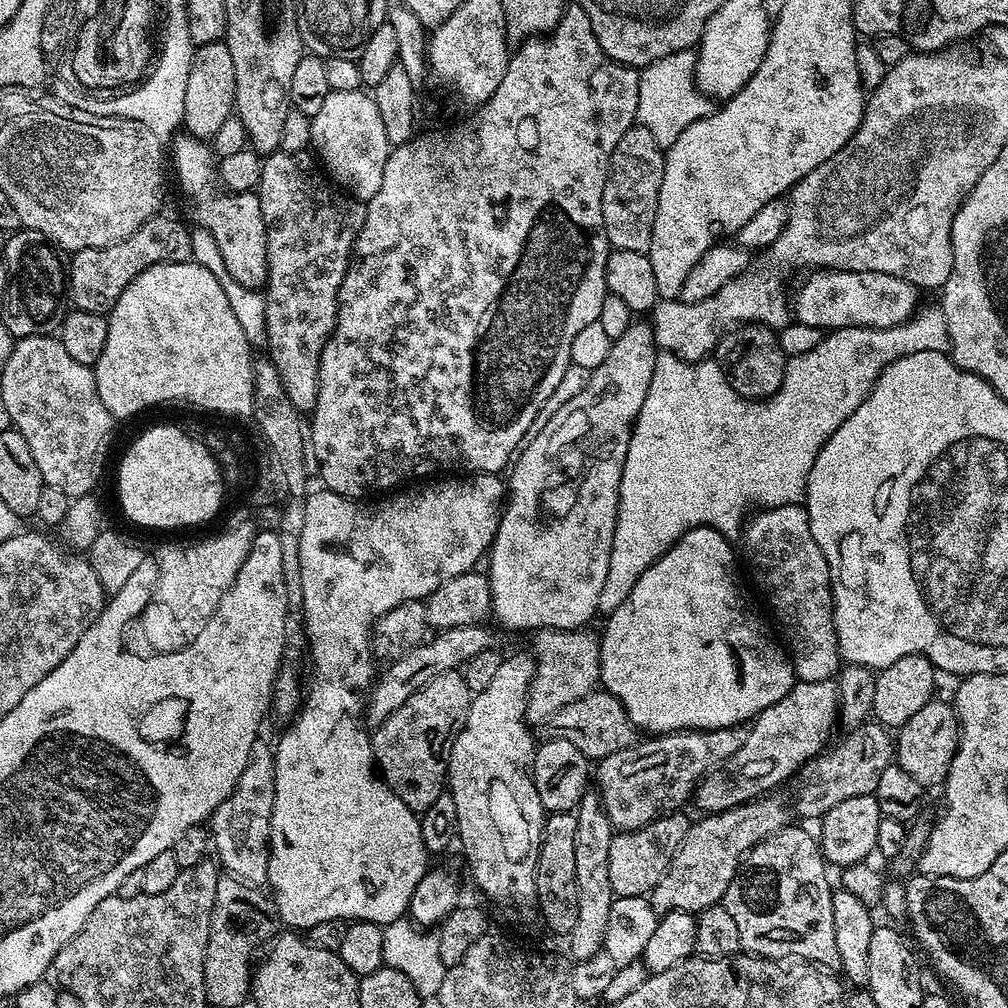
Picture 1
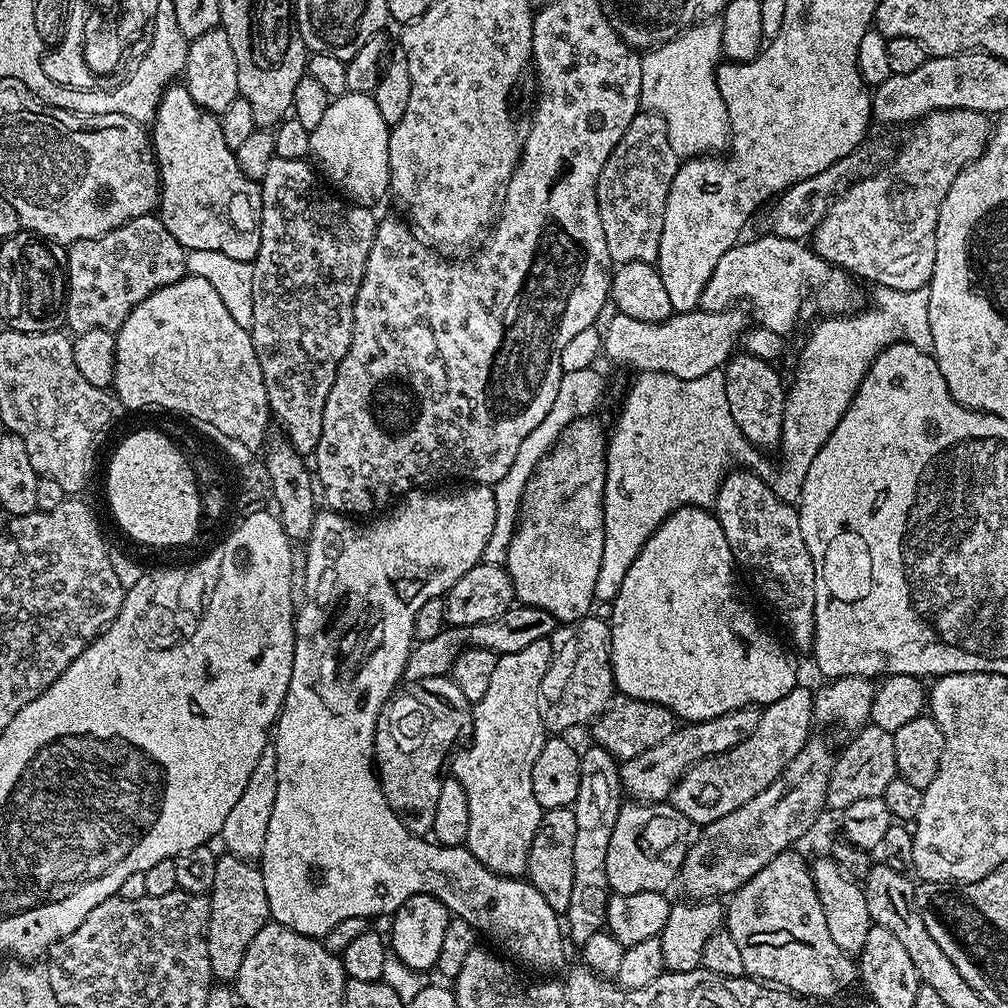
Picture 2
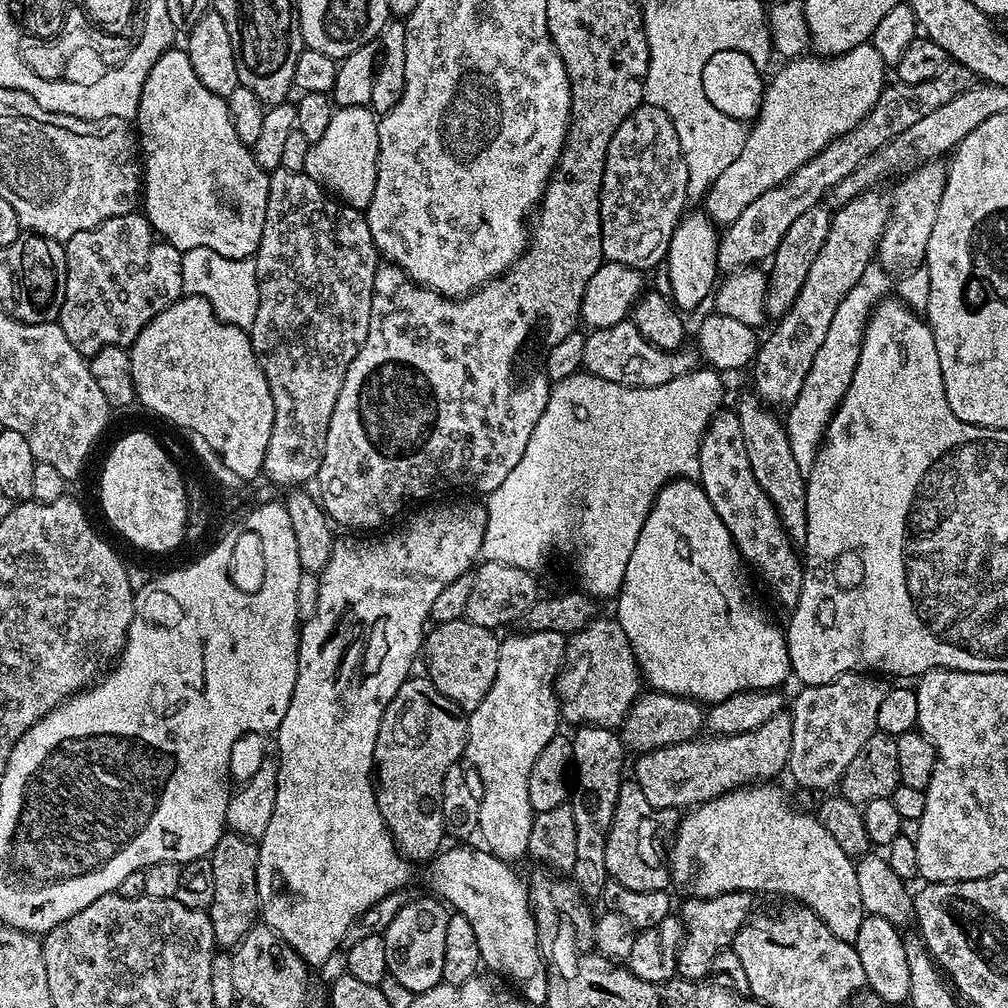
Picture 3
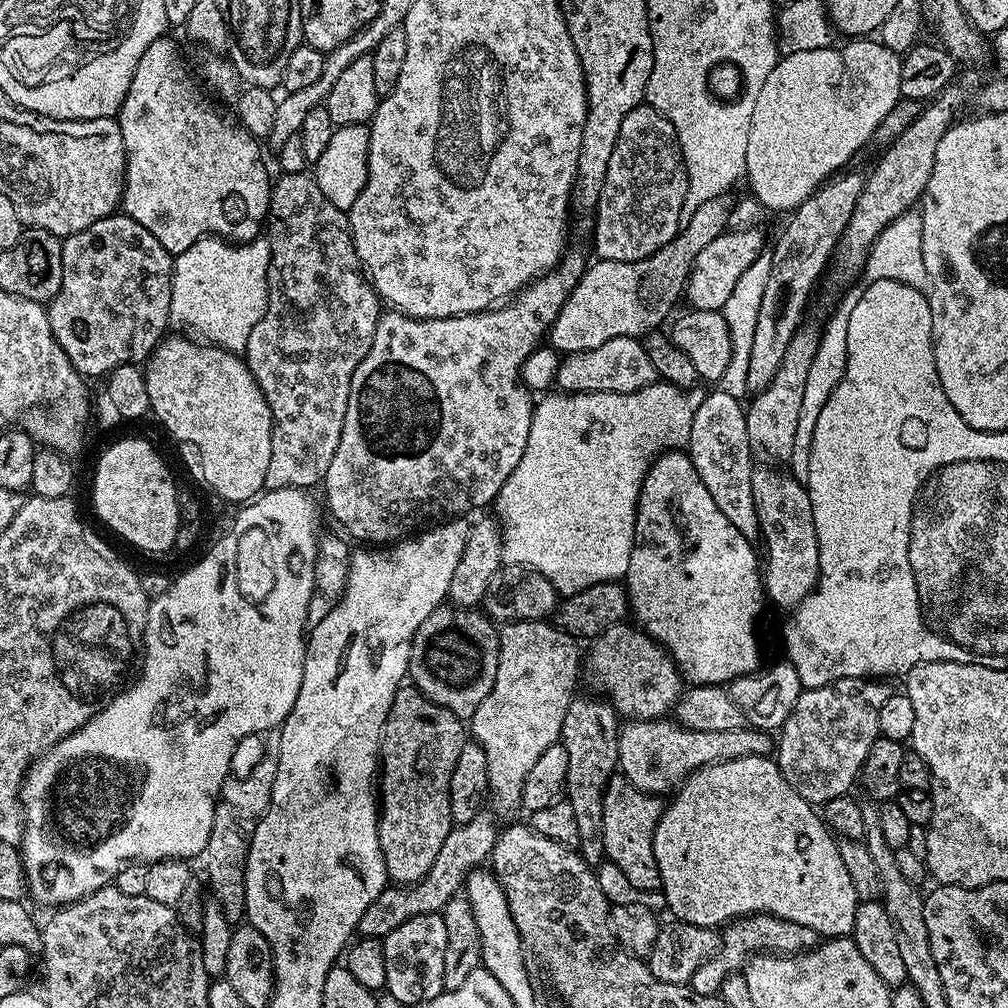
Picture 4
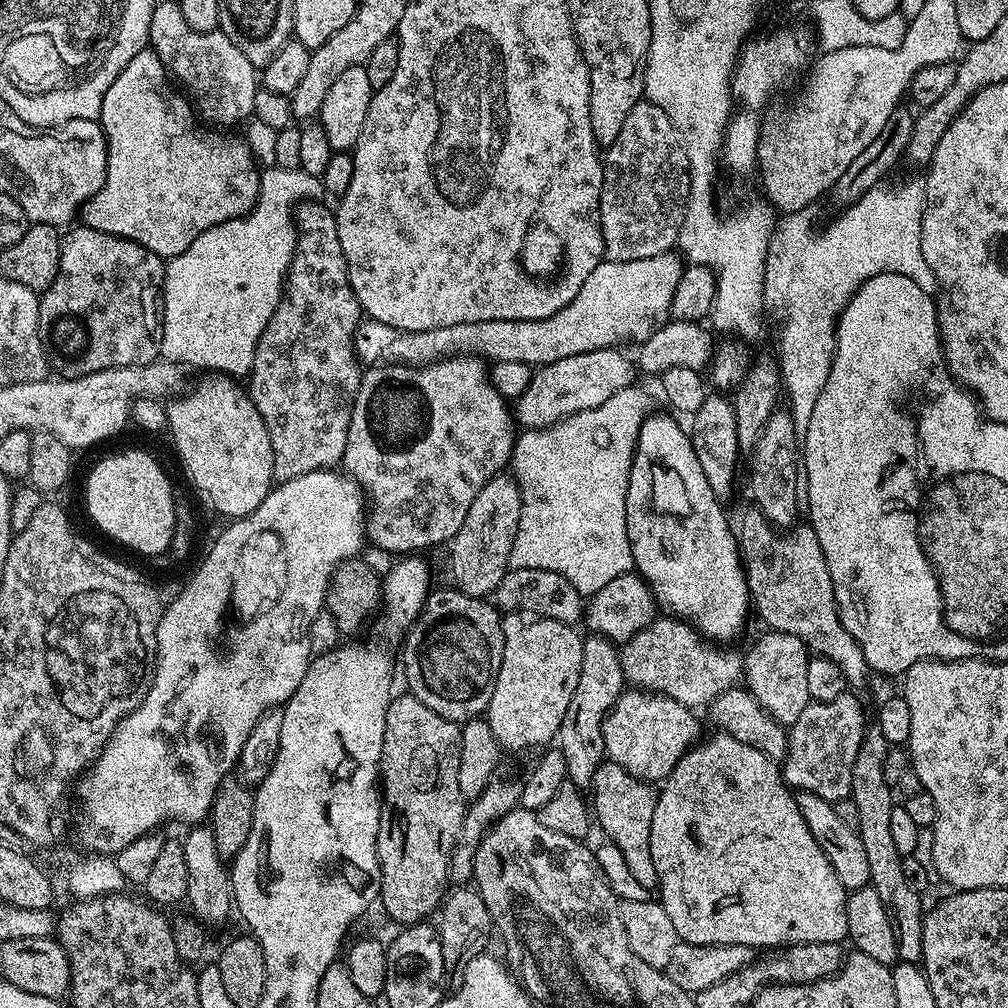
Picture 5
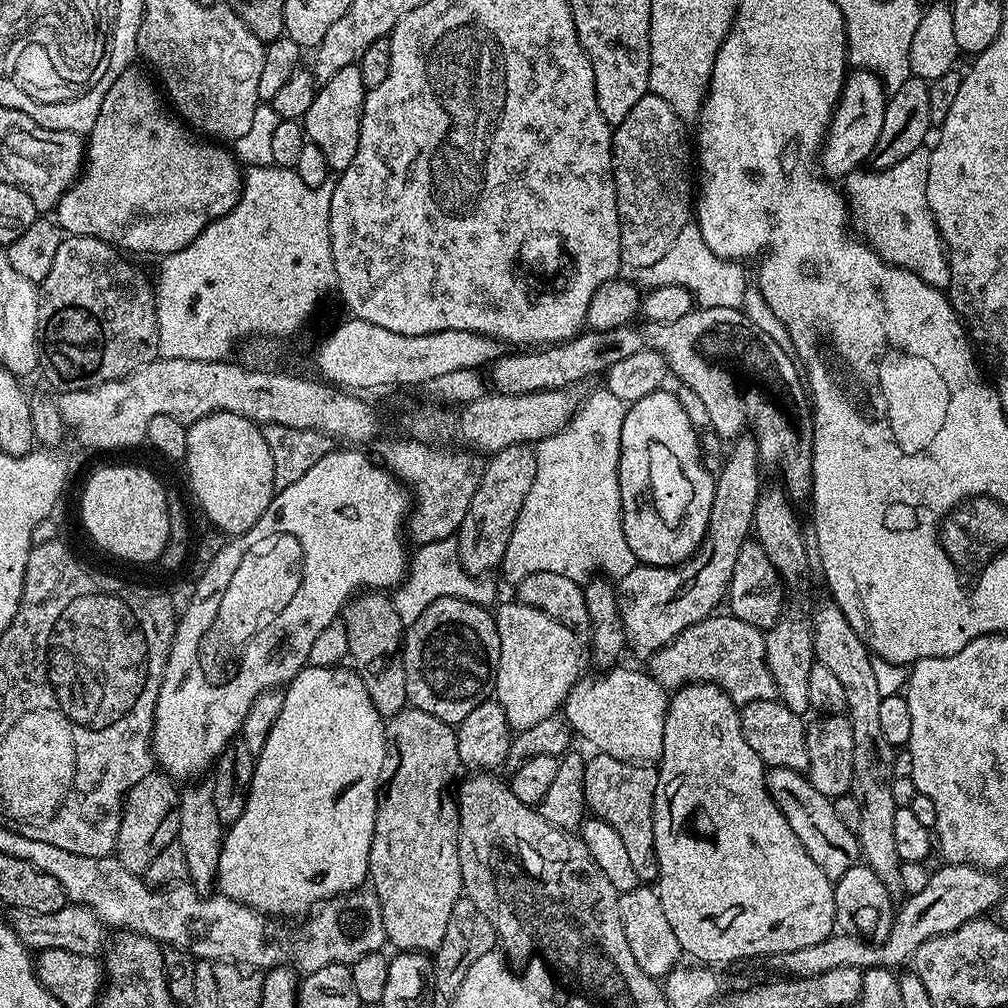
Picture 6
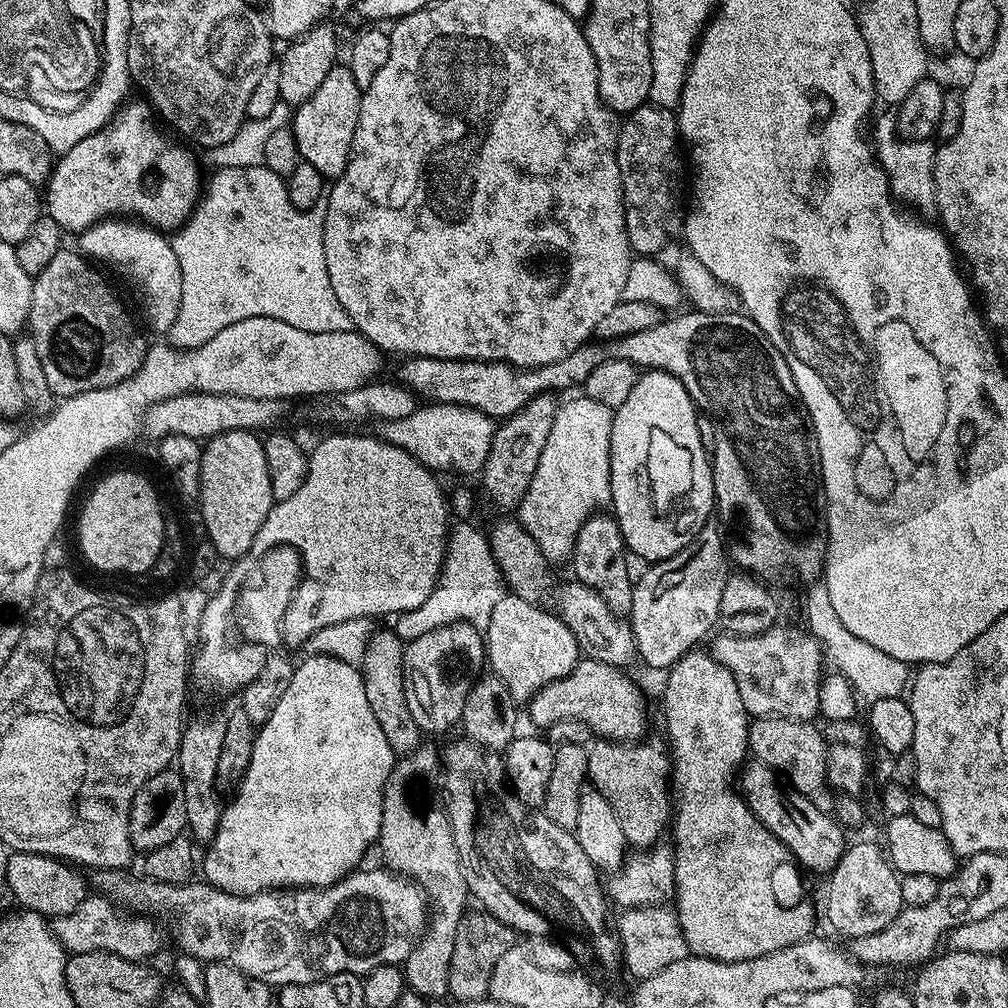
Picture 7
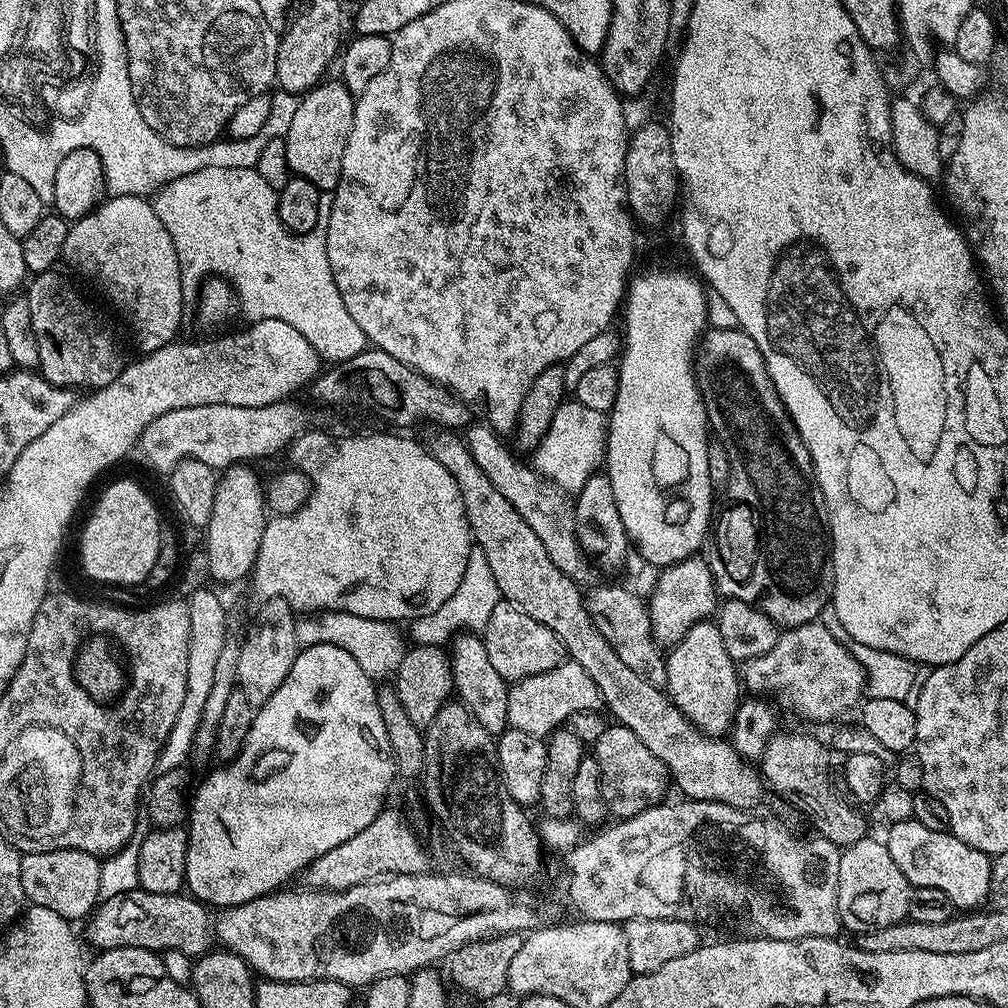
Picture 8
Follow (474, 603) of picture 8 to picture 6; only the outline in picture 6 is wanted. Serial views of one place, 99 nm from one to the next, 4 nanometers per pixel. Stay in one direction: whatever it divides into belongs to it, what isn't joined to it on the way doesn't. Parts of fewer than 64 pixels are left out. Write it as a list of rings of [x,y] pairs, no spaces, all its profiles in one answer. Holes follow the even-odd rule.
[[[455,539],[421,544],[415,551],[411,553],[408,570],[402,583],[395,589],[392,596],[394,610],[398,610],[398,618],[402,618],[404,625],[413,624],[424,613],[426,606],[438,602],[438,598],[453,596],[475,604],[491,605],[491,600],[496,596],[495,582],[492,578],[471,576],[466,571],[458,558]]]

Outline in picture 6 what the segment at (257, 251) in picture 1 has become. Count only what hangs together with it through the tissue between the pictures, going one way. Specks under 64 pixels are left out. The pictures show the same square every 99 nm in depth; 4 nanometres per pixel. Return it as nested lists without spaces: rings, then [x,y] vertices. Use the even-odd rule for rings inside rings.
[[[136,71],[123,72],[106,90],[102,110],[86,136],[84,166],[56,203],[54,219],[67,235],[98,238],[128,254],[153,252],[156,258],[163,258],[190,246],[208,224],[234,210],[242,187],[242,168],[235,155],[224,149],[227,147],[189,131],[185,121],[166,107],[158,88],[156,93],[155,86]]]

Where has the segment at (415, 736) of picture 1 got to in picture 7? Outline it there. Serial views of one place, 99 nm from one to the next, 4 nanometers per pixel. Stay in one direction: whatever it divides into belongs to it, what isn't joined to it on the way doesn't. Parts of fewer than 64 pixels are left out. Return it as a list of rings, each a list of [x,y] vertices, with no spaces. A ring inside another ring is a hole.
[[[417,746],[410,755],[397,759],[392,773],[388,775],[378,849],[384,859],[381,860],[383,867],[417,884],[430,905],[426,927],[413,945],[412,952],[404,959],[402,971],[405,985],[425,1000],[432,1001],[448,996],[450,954],[454,954],[458,922],[469,907],[470,893],[454,846],[448,815],[444,813],[444,805],[438,795],[437,780],[442,772],[442,756],[439,751],[424,747]]]

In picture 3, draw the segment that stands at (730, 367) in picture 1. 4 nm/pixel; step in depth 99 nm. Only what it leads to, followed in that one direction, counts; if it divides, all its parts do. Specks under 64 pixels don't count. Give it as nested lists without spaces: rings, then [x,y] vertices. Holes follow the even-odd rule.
[[[741,395],[740,405],[734,408],[742,438],[746,446],[746,458],[750,458],[750,470],[754,470],[754,478],[758,486],[770,498],[770,502],[780,515],[788,537],[794,542],[803,542],[806,538],[806,474],[798,466],[794,458],[794,450],[790,450],[788,429],[775,411],[766,407],[755,395]]]

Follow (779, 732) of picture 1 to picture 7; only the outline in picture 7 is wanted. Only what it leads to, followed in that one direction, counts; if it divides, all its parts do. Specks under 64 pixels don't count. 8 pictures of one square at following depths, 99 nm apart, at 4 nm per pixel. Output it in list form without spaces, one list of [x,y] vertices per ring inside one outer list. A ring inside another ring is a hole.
[[[581,659],[574,670],[566,674],[566,678],[551,680],[532,695],[526,704],[528,716],[540,730],[547,730],[555,720],[574,718],[581,720],[592,733],[605,740],[639,741],[648,724],[648,708],[644,705],[639,686],[624,675],[628,674],[609,664]]]

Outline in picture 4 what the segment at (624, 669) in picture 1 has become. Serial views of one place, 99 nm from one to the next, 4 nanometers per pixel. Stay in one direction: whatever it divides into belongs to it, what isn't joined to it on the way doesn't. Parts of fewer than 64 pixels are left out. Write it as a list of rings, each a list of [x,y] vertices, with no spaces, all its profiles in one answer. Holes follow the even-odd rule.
[[[687,451],[661,452],[642,482],[636,503],[634,550],[626,577],[628,606],[631,619],[668,650],[676,667],[689,681],[692,679],[693,685],[727,686],[761,667],[756,623],[760,620],[762,576],[759,571],[752,572],[752,565],[758,562],[757,549],[755,552],[752,547],[753,541],[738,534],[726,514],[718,510]]]

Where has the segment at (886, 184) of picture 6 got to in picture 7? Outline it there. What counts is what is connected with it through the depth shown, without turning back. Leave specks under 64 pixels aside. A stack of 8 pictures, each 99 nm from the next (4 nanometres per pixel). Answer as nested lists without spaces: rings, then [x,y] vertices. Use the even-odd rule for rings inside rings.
[[[884,112],[876,120],[874,155],[888,175],[888,186],[893,197],[909,209],[917,208],[919,215],[928,218],[936,212],[936,191],[934,190],[934,158],[937,145],[932,140],[904,140],[896,133],[896,112]],[[905,200],[905,201],[904,201]],[[908,204],[909,205],[908,205]],[[912,207],[912,208],[911,208]]]

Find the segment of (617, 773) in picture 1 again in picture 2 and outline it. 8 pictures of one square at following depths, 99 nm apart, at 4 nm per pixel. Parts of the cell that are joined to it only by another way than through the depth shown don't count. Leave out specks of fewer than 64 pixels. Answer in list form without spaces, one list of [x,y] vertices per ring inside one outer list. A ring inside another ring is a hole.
[[[753,706],[751,708],[739,708],[730,710],[726,714],[718,714],[718,718],[709,720],[693,720],[678,726],[666,742],[658,742],[658,746],[650,746],[638,758],[630,758],[620,764],[620,783],[625,797],[642,804],[659,804],[671,797],[674,786],[681,777],[697,762],[708,756],[717,756],[723,752],[730,751],[738,742],[748,740],[750,734],[758,727],[761,709]]]

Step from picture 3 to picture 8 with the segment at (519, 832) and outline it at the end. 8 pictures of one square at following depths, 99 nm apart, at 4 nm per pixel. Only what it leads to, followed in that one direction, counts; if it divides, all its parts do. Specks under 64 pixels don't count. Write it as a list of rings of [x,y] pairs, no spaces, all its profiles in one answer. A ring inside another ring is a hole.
[[[503,598],[498,606],[494,606],[490,622],[486,622],[484,627],[482,639],[494,670],[498,670],[498,674],[502,674],[502,678],[509,682],[554,670],[554,666],[564,663],[566,659],[564,643],[560,641],[558,634],[554,634],[554,630],[542,626],[542,622],[534,622],[530,614],[522,614],[522,610]]]

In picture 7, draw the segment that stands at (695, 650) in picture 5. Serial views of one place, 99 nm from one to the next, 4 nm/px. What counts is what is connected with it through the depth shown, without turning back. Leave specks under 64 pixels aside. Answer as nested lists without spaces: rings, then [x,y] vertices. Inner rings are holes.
[[[773,626],[766,632],[756,636],[733,636],[720,634],[710,647],[710,654],[730,674],[734,674],[734,682],[738,682],[738,694],[742,694],[742,706],[746,706],[749,717],[781,716],[791,720],[813,719],[820,711],[820,686],[826,672],[824,652],[819,641],[807,630],[794,632],[781,626]]]

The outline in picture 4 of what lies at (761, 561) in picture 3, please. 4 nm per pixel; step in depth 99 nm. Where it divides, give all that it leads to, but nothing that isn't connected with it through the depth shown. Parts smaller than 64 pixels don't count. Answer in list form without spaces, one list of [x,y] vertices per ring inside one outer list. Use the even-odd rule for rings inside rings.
[[[719,390],[709,391],[698,410],[694,410],[686,451],[692,457],[694,470],[698,470],[698,478],[702,478],[706,490],[710,490],[710,498],[714,498],[718,510],[726,514],[726,519],[736,527],[738,534],[755,541],[760,535],[760,523],[758,510],[754,506],[754,453],[748,444],[745,411],[745,405],[730,398],[730,394]]]

